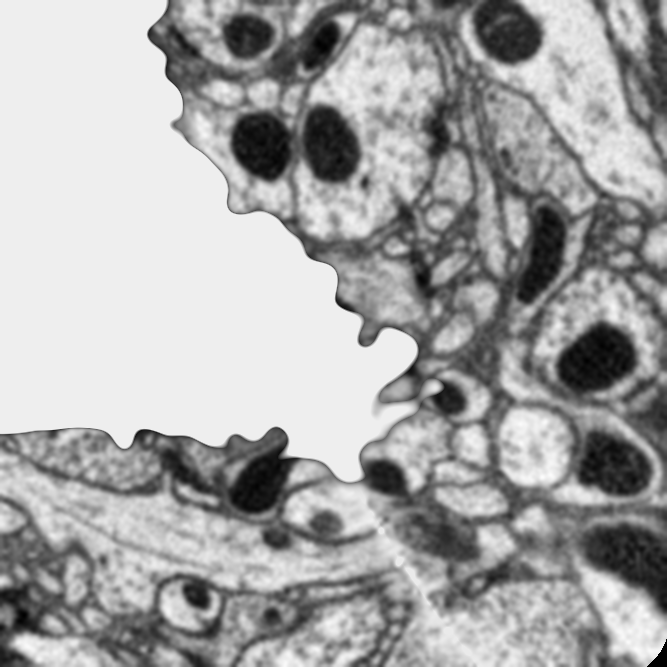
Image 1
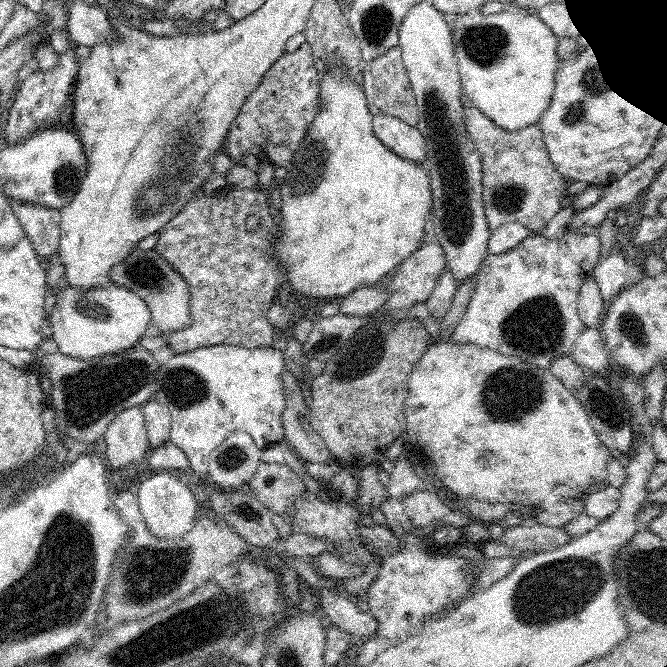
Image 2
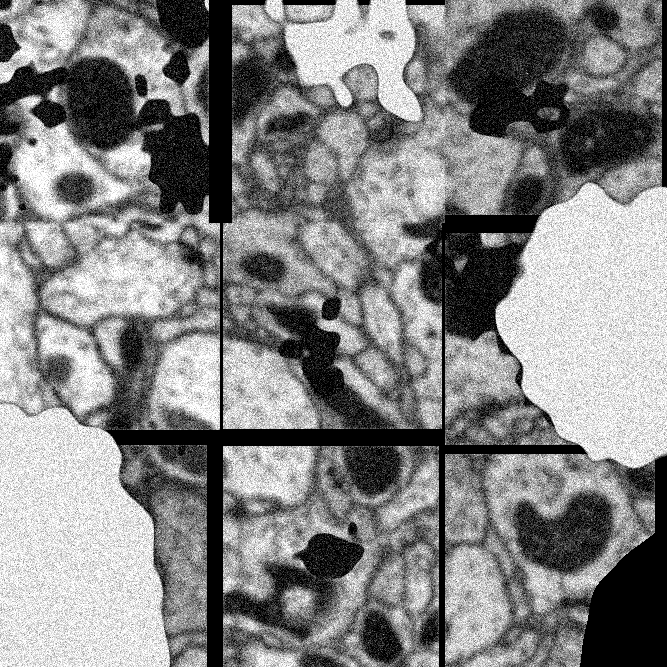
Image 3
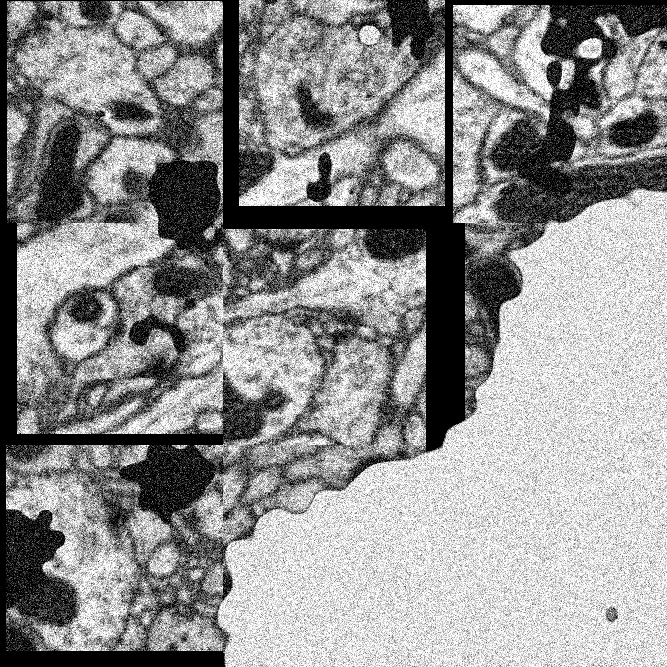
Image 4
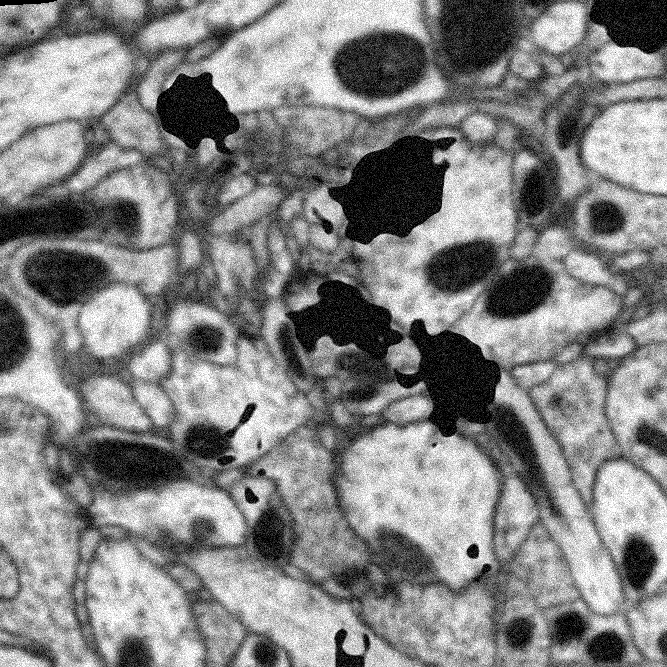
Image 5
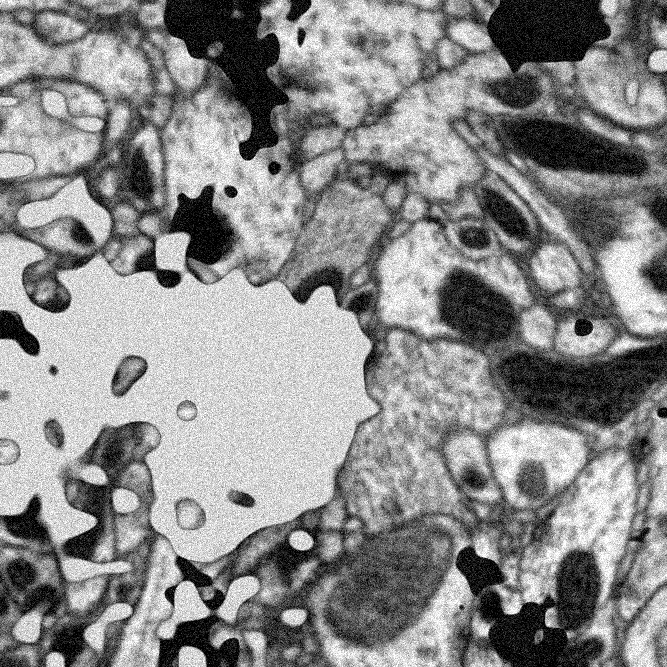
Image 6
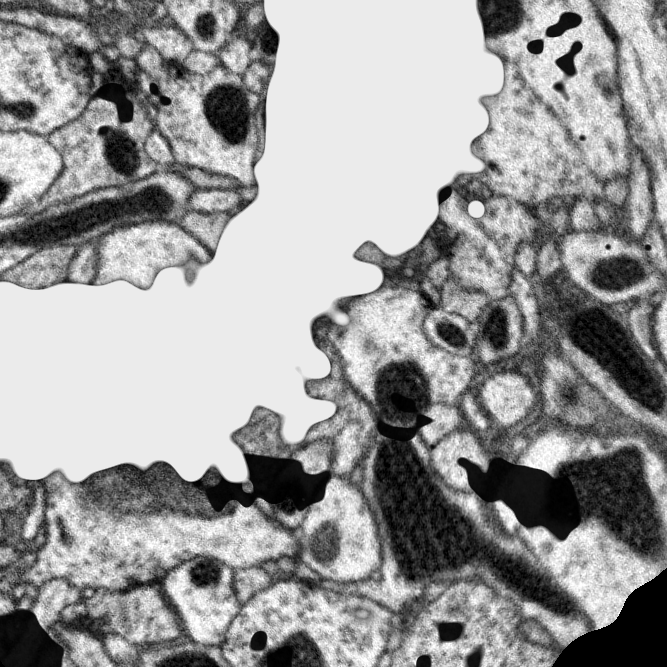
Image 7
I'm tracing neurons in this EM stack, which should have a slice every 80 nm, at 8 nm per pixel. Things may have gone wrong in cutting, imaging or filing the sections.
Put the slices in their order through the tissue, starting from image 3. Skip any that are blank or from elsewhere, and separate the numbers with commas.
3, 4, 1, 5, 2, 7, 6

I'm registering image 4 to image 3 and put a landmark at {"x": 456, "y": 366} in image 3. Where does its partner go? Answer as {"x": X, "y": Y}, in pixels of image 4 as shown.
{"x": 387, "y": 286}

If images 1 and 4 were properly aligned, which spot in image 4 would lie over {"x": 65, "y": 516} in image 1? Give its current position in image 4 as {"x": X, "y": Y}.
{"x": 373, "y": 147}

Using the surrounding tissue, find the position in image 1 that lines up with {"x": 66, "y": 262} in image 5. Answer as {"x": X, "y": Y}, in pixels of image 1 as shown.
{"x": 614, "y": 444}

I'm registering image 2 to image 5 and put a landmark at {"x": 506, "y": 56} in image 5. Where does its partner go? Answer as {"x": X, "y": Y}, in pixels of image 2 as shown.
{"x": 663, "y": 537}

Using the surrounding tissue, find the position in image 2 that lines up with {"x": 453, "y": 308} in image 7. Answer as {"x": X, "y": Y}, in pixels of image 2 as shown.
{"x": 261, "y": 470}

